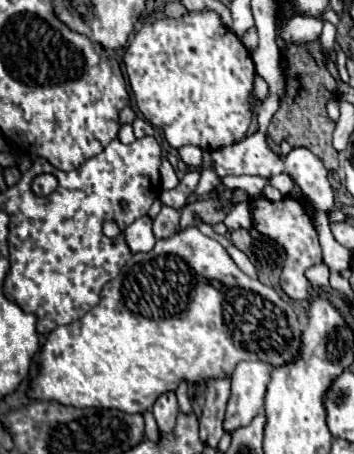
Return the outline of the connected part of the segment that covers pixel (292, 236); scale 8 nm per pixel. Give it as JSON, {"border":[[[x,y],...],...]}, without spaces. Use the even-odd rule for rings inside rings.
{"border":[[[259,198],[259,200],[251,202],[251,208],[253,208],[253,226],[261,234],[267,234],[269,238],[277,240],[287,252],[285,268],[283,268],[281,282],[279,282],[283,292],[293,300],[307,298],[309,282],[303,276],[303,272],[313,264],[321,264],[321,248],[319,248],[319,240],[317,240],[317,230],[311,222],[311,216],[303,208],[303,202],[297,198],[285,198],[281,202],[269,202],[265,198]]]}

